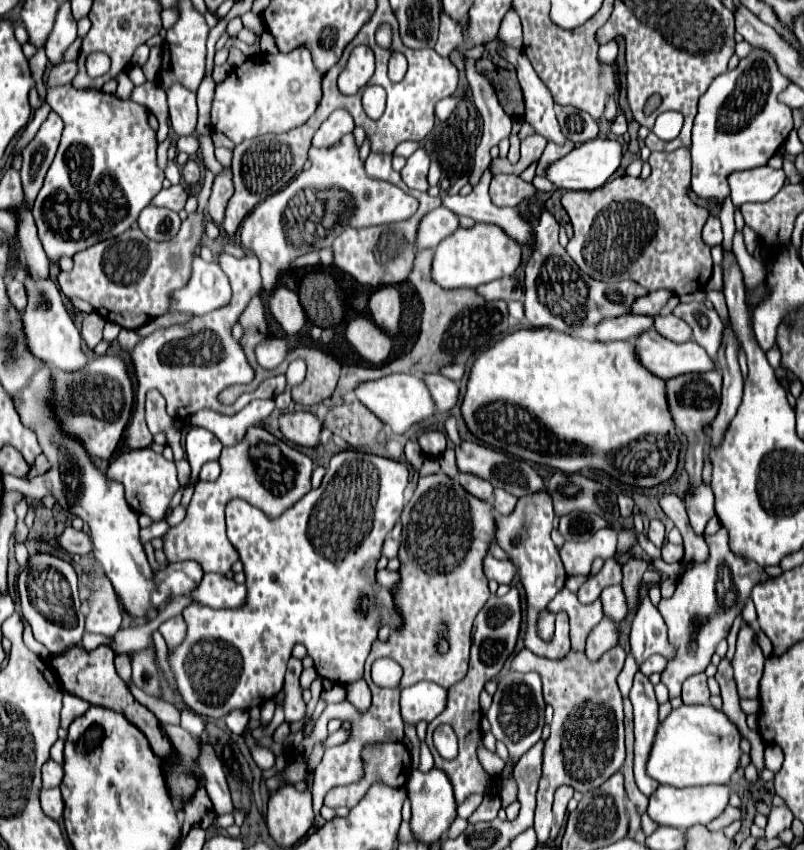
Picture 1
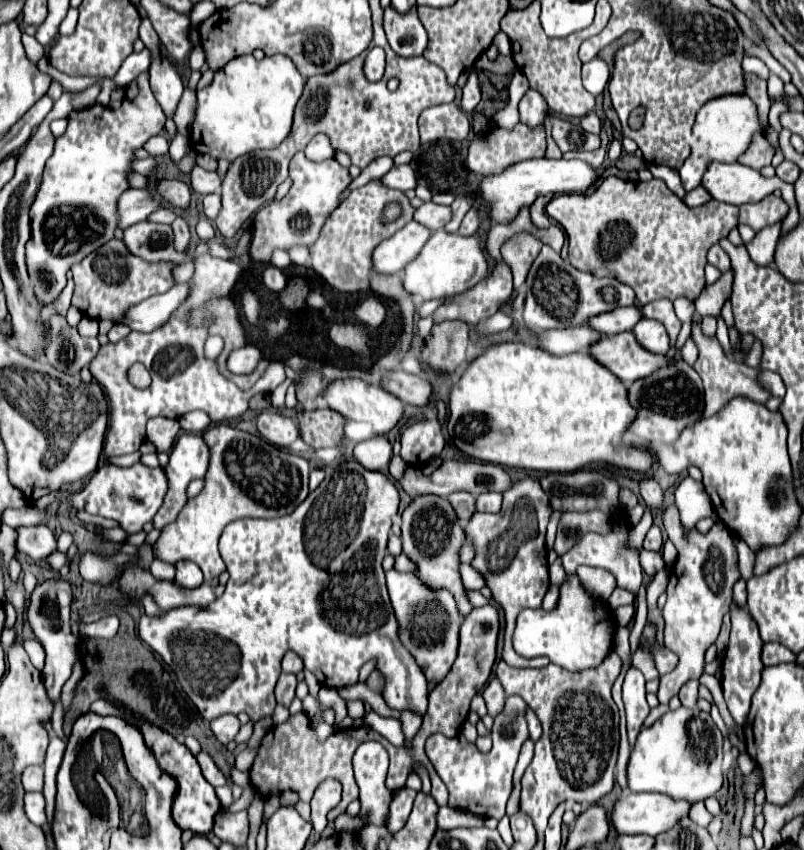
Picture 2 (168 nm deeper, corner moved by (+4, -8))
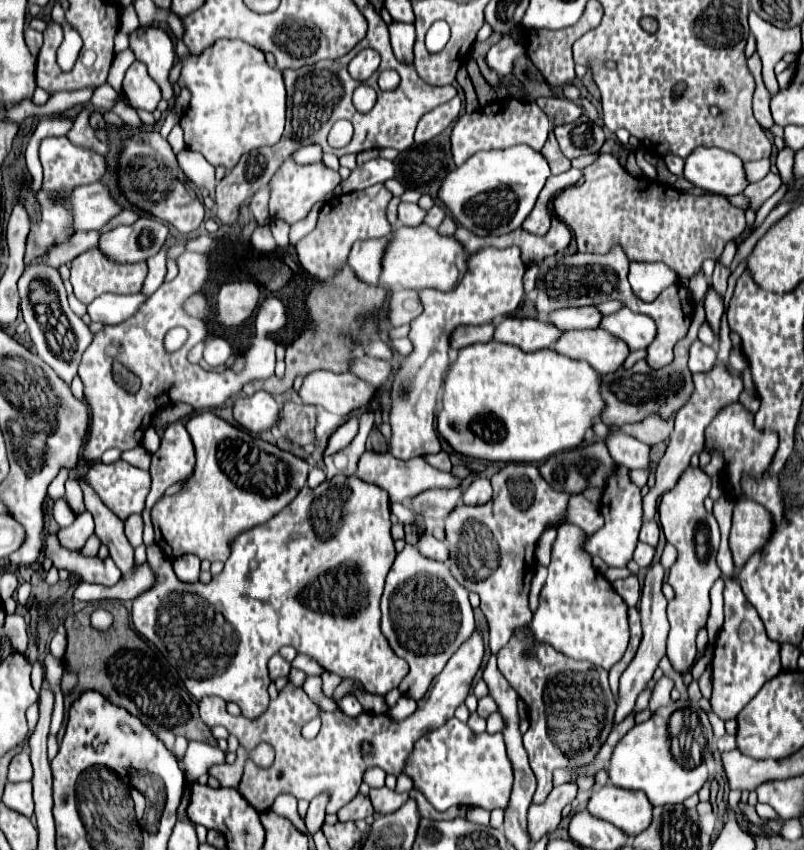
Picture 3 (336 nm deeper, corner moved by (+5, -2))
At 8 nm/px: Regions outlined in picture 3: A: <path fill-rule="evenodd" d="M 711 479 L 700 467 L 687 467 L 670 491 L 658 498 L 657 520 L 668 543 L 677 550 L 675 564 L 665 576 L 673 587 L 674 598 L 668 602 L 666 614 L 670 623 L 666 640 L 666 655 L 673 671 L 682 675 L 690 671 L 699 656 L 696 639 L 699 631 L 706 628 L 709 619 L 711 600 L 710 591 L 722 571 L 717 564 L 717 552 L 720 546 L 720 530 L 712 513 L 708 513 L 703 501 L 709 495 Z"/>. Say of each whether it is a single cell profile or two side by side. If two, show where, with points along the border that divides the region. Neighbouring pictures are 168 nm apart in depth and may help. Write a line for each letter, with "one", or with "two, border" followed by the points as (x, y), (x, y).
A: one

